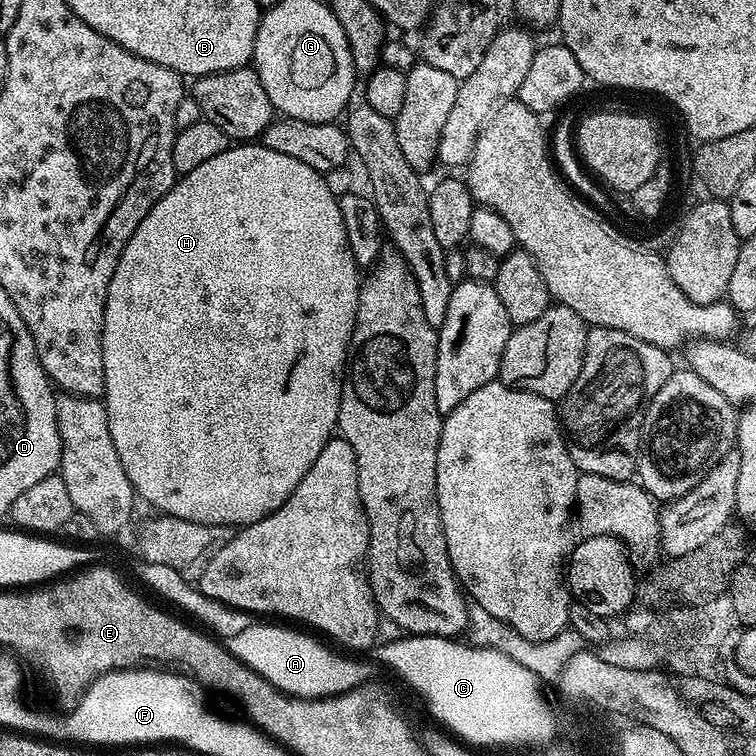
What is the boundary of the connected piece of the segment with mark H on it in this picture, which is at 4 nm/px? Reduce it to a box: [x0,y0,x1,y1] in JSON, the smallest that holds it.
[102,142,362,526]

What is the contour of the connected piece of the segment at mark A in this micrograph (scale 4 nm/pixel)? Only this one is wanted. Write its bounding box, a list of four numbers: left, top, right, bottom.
[226,622,374,699]

